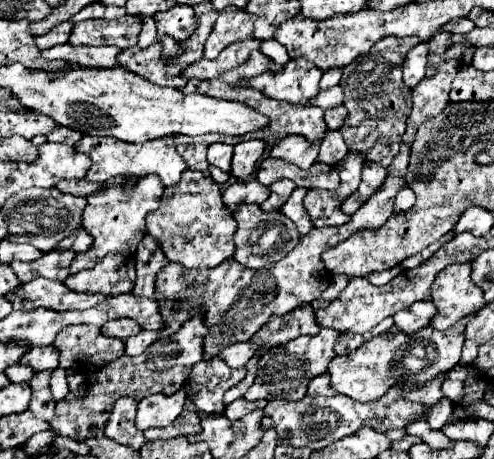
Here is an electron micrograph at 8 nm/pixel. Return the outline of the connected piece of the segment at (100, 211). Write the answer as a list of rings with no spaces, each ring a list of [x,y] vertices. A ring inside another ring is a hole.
[[[153,174],[149,176],[141,176],[137,180],[137,186],[131,194],[123,194],[121,190],[121,180],[123,178],[113,178],[107,182],[107,190],[97,194],[97,196],[89,196],[87,198],[87,208],[83,212],[83,228],[93,236],[93,244],[89,248],[89,252],[79,252],[73,258],[71,264],[71,274],[85,270],[85,268],[93,268],[105,254],[109,252],[127,252],[127,254],[135,254],[137,244],[143,240],[145,232],[145,216],[151,210],[159,208],[161,196],[165,186],[161,184],[161,180]]]

